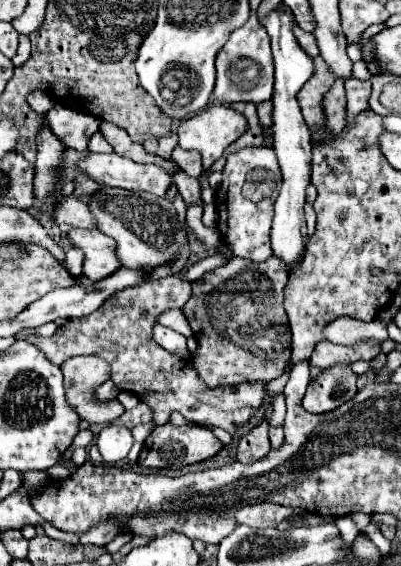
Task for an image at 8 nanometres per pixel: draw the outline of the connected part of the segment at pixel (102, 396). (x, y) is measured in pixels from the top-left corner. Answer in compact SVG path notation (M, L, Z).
M107 379L105 383L101 383L97 389L95 389L95 397L99 401L109 401L109 399L115 399L119 395L119 389L115 387L115 383L111 379Z

